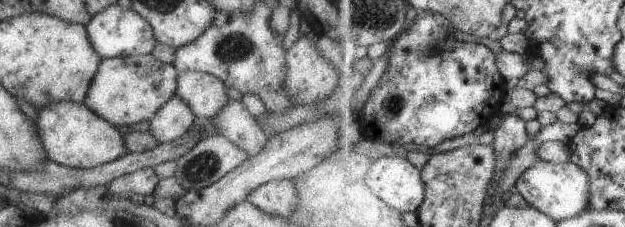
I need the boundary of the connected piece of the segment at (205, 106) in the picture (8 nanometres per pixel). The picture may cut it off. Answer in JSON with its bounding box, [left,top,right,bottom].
[176,71,229,118]

